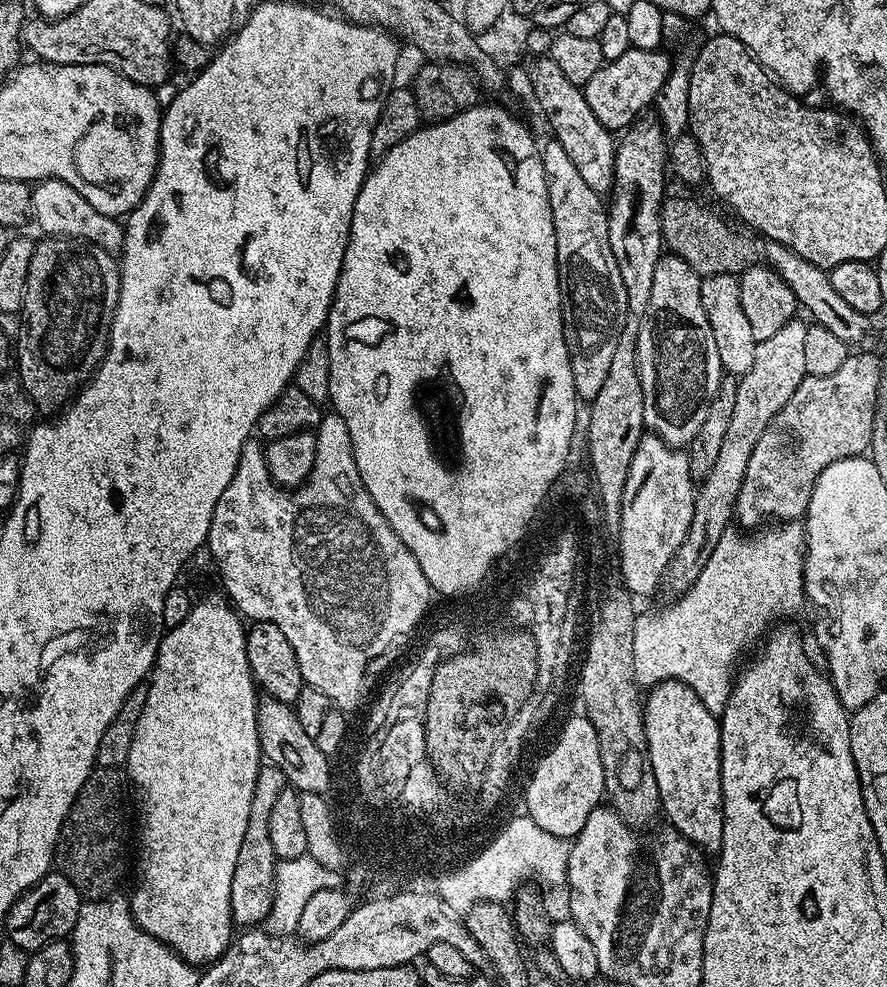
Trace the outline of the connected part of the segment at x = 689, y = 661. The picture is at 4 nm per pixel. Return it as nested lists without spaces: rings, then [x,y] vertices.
[[[803,523],[772,526],[765,536],[756,536],[752,541],[732,535],[724,535],[722,542],[714,546],[714,554],[702,566],[694,586],[673,599],[676,601],[669,608],[637,615],[634,626],[637,685],[677,680],[698,694],[706,710],[717,714],[723,712],[732,693],[732,663],[752,643],[755,645],[773,622],[792,618],[806,604]]]

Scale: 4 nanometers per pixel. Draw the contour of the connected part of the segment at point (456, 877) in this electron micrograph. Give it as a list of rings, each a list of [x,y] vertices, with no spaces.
[[[527,814],[516,816],[473,860],[468,860],[457,872],[448,872],[434,885],[434,891],[440,901],[451,912],[457,914],[467,913],[470,906],[474,906],[478,900],[493,900],[499,904],[511,901],[516,893],[521,891],[520,880],[528,880],[536,876],[544,884],[563,885],[568,879],[568,850],[570,844],[567,839],[548,834],[531,820]]]

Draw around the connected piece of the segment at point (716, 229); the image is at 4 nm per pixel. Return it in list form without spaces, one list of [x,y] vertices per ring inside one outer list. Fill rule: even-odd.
[[[668,198],[660,208],[660,222],[667,251],[671,255],[681,256],[701,278],[727,272],[739,274],[757,263],[758,244],[756,248],[755,242],[747,236],[749,233],[732,232],[731,226],[708,208]]]

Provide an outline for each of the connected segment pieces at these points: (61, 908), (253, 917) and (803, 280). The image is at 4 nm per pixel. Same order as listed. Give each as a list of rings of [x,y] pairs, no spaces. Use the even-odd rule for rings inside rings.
[[[59,870],[47,872],[31,890],[21,894],[14,906],[10,906],[3,931],[8,931],[7,939],[22,951],[34,953],[46,946],[46,942],[71,937],[81,903],[80,891]]]
[[[261,763],[254,798],[250,798],[250,819],[246,821],[246,834],[242,834],[242,850],[238,850],[238,863],[234,865],[234,878],[230,881],[230,910],[236,926],[260,926],[270,914],[275,897],[275,872],[278,863],[274,845],[270,842],[270,813],[278,794],[289,787],[286,774],[278,766]],[[244,924],[244,925],[240,925]]]
[[[768,240],[765,245],[765,248],[763,245],[762,252],[763,255],[764,252],[768,255],[767,263],[784,279],[786,286],[790,286],[790,290],[794,290],[797,305],[803,311],[805,308],[812,315],[811,319],[815,323],[826,326],[826,330],[831,330],[837,338],[842,338],[842,342],[846,342],[849,346],[856,346],[859,340],[867,338],[869,316],[854,310],[854,306],[846,306],[846,302],[834,291],[834,286],[825,269],[816,268],[814,262],[806,262],[806,258],[802,258],[802,254],[798,254],[778,242]]]

